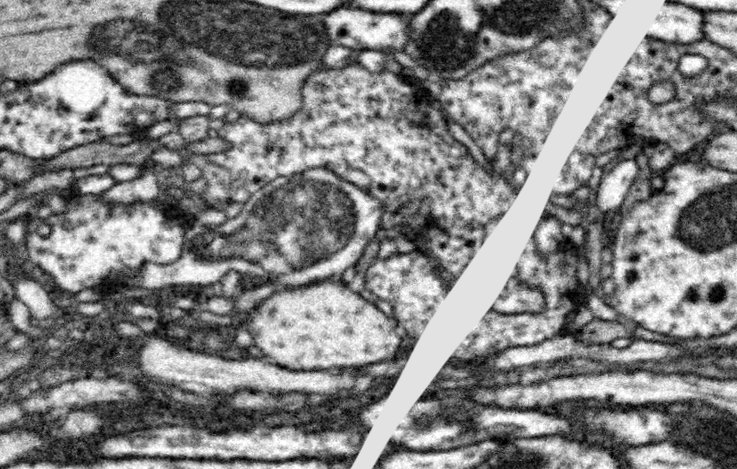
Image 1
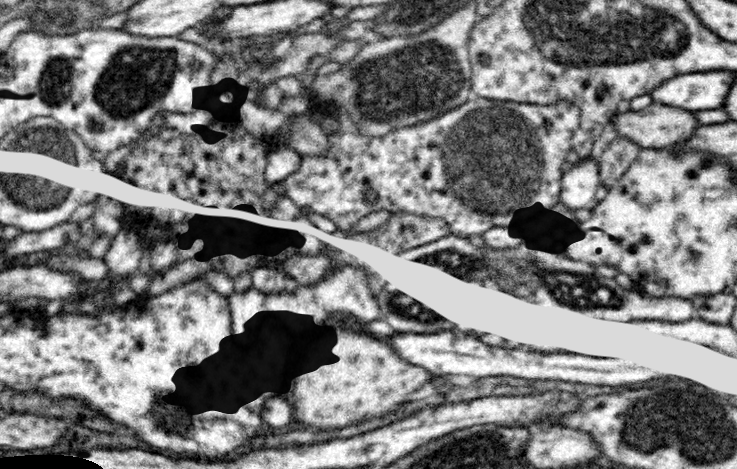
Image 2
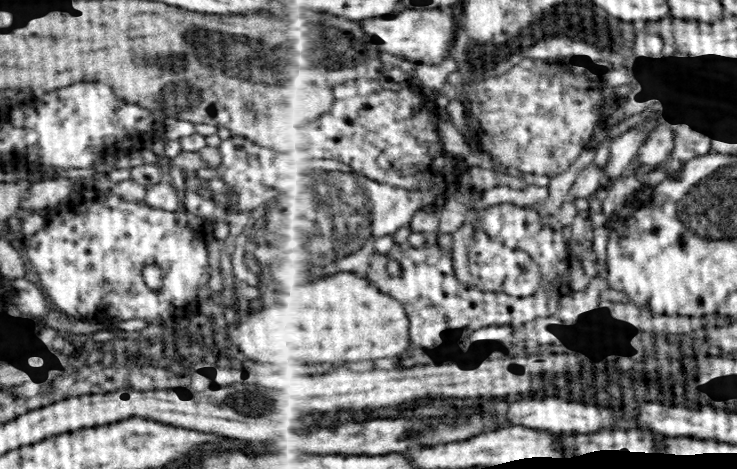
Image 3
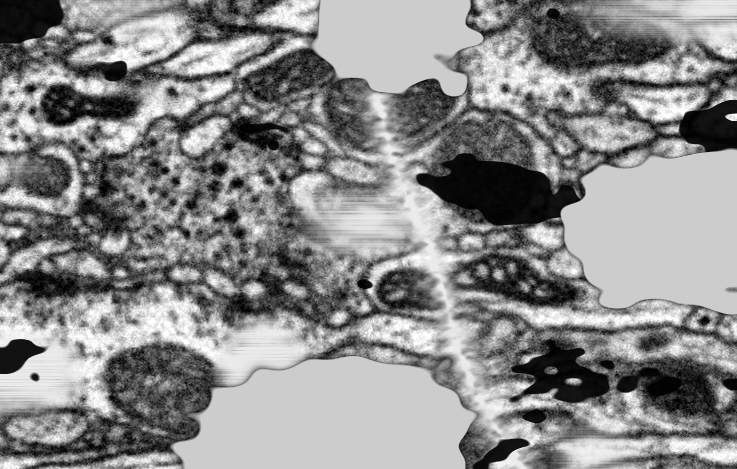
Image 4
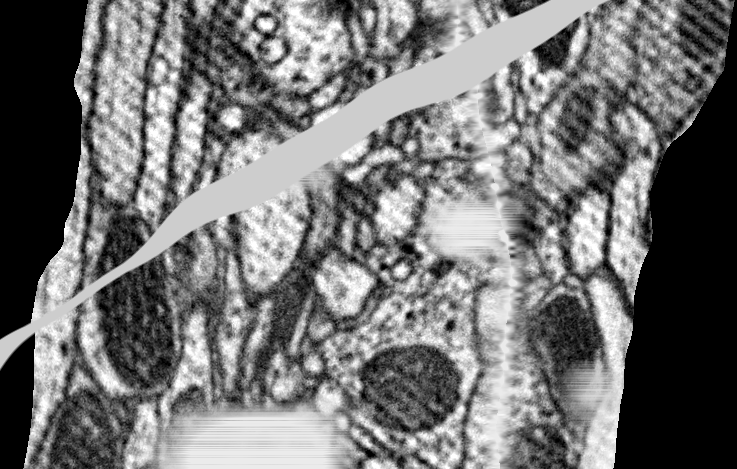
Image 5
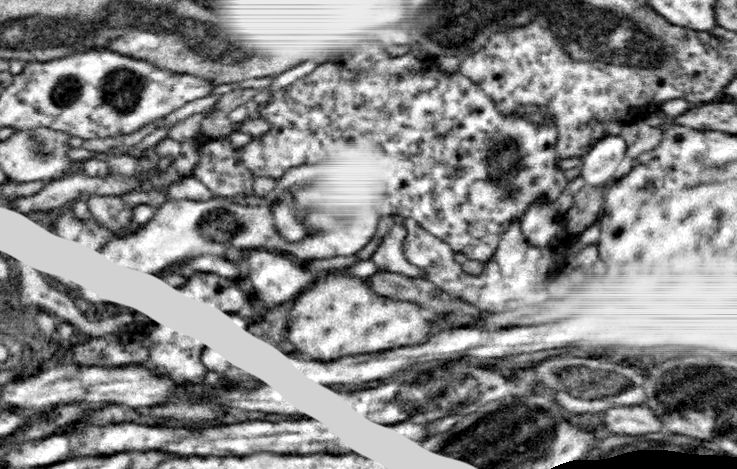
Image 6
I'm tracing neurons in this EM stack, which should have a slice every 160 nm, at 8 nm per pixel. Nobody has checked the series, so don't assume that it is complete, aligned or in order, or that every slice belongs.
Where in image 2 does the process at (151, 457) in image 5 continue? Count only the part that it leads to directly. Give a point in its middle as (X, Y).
(563, 447)

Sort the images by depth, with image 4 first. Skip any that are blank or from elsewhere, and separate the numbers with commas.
4, 2, 5, 6, 1, 3

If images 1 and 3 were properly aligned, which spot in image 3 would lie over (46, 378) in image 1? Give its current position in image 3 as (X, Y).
(60, 397)

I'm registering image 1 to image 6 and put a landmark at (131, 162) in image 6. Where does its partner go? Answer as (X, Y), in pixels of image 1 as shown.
(114, 178)

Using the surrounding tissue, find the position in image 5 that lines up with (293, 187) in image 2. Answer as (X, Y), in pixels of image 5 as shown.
(437, 192)

